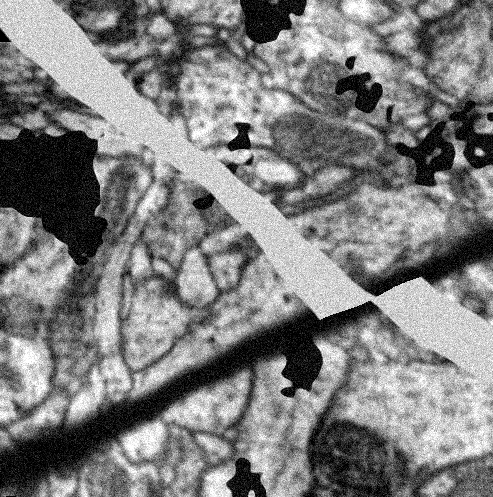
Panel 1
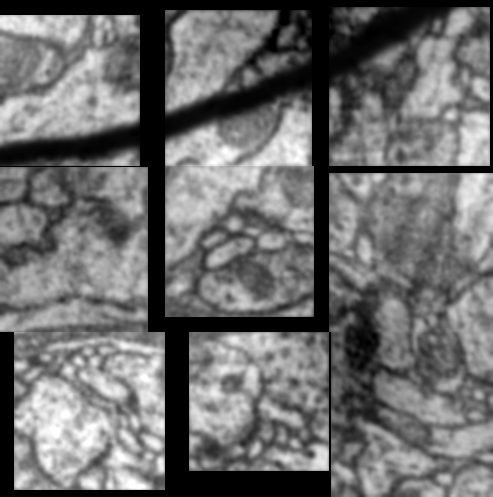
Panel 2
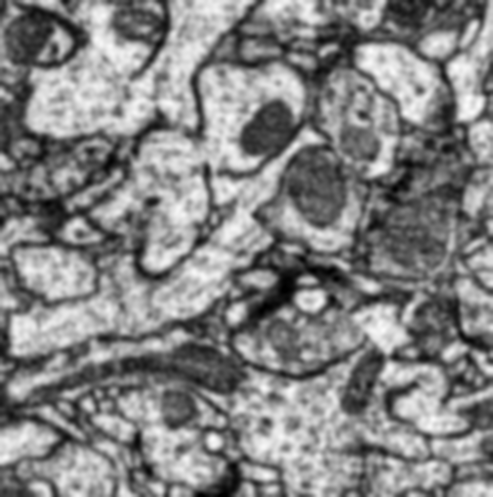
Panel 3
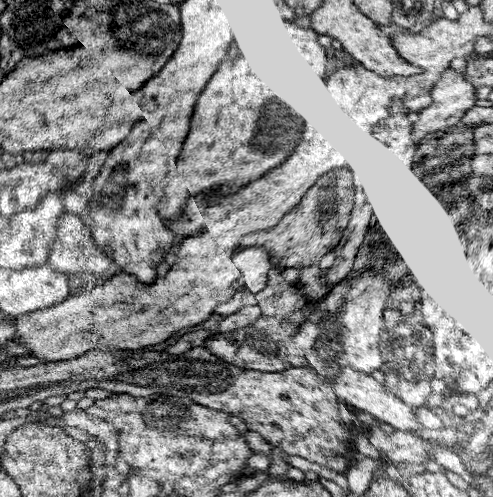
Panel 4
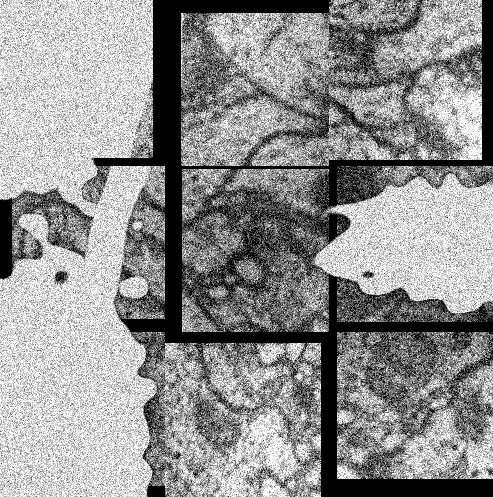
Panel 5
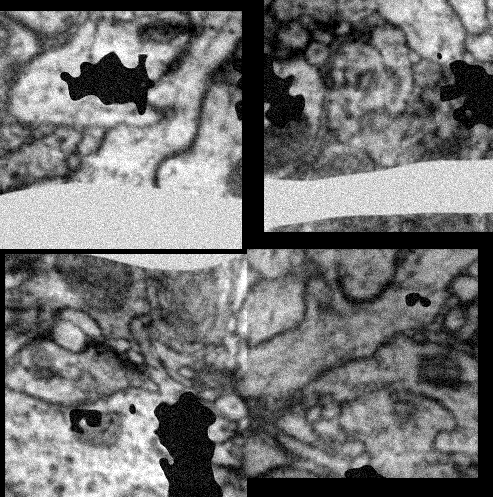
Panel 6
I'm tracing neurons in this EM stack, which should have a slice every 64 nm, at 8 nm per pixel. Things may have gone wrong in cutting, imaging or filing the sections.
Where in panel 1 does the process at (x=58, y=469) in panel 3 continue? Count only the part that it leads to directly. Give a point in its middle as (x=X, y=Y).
(x=464, y=61)

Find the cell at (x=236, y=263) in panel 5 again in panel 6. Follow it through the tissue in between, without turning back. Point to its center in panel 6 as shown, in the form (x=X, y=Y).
(x=467, y=289)

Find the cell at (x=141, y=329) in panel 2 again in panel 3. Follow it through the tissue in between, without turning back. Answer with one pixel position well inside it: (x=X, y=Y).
(x=318, y=429)

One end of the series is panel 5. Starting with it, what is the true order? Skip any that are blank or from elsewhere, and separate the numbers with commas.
5, 6, 3, 2, 4, 1

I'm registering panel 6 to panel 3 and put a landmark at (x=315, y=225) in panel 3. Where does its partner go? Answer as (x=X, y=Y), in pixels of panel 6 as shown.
(x=95, y=305)

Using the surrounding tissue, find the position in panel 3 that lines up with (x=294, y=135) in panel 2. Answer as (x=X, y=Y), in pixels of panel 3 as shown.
(x=321, y=126)

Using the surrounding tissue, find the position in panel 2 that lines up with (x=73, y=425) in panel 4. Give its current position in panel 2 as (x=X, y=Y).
(x=87, y=384)

